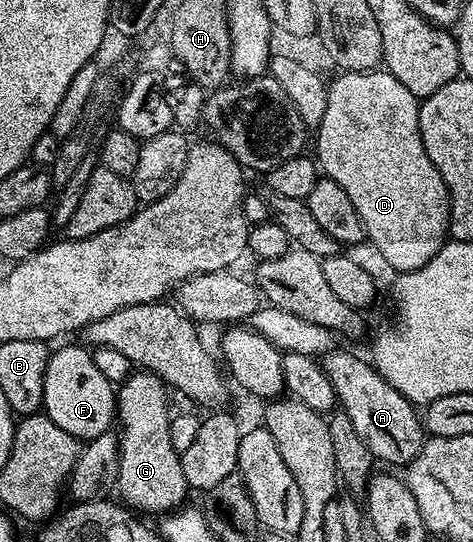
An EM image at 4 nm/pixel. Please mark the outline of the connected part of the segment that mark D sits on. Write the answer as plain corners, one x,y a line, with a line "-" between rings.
382,69
356,74
343,72
338,76
340,78
327,87
329,102
325,104
325,120
321,120
317,127
319,139
315,146
319,149
318,165
326,177
349,192
349,200
353,200
353,208
357,208
366,241
375,245
376,252
395,272
421,268
429,264
429,260
433,260
444,242
448,241
451,197
447,195
447,185
445,180
441,180
441,172
437,172
433,160
429,160
429,152
425,152
425,144
421,140
420,99
415,98
401,80

